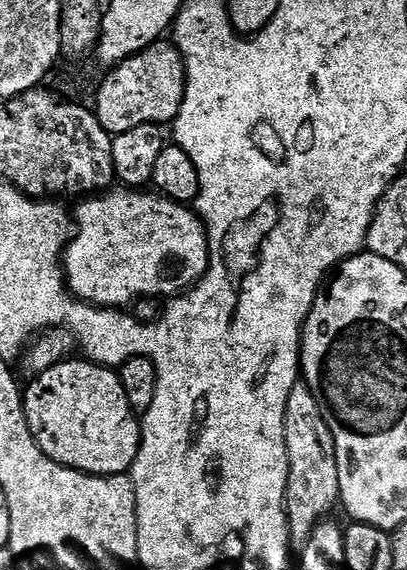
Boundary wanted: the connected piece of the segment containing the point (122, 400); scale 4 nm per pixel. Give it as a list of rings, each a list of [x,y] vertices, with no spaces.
[[[71,357],[65,363],[57,363],[50,371],[43,371],[27,386],[24,391],[24,406],[26,417],[30,425],[30,432],[37,438],[38,444],[43,451],[54,459],[57,463],[63,463],[65,467],[71,467],[77,471],[82,471],[85,475],[125,475],[134,466],[143,443],[143,420],[139,418],[134,410],[134,406],[128,401],[128,393],[122,384],[122,376],[117,370],[111,369],[100,363],[91,363],[85,358]]]

